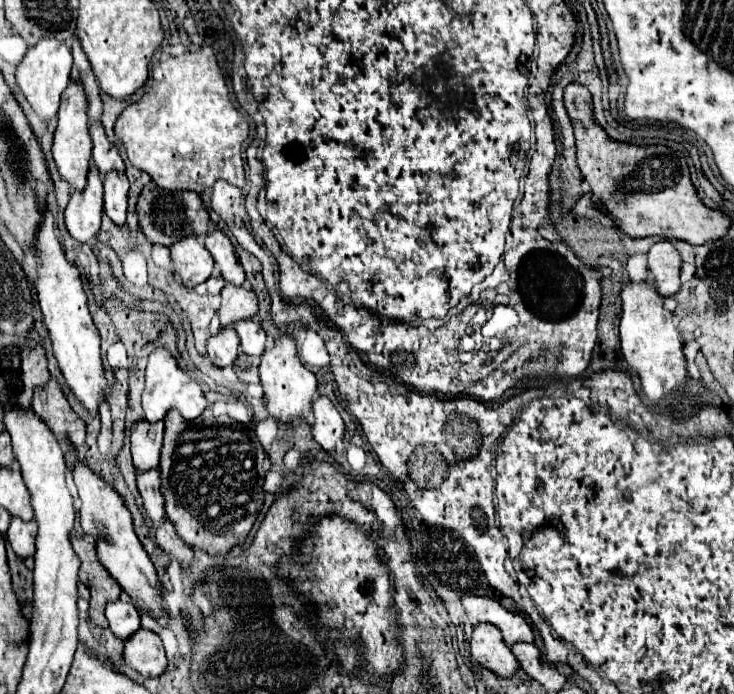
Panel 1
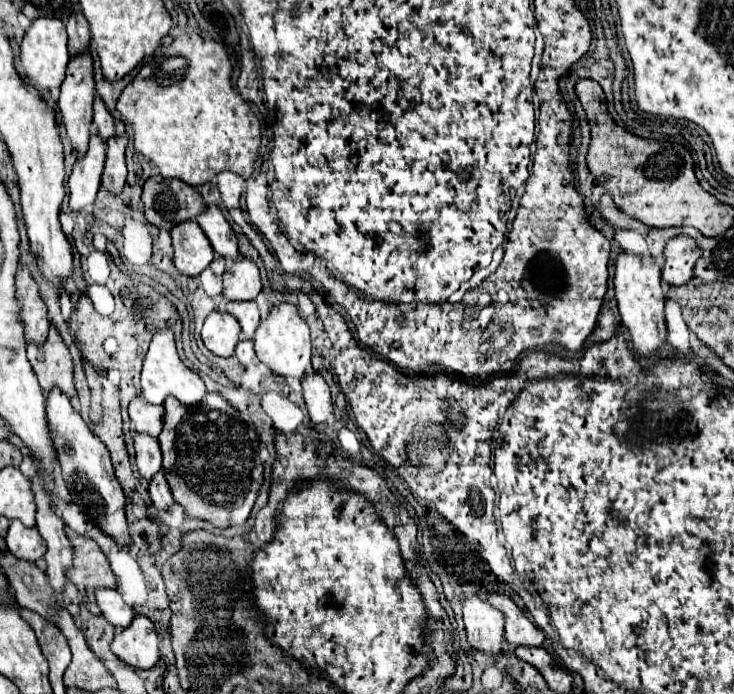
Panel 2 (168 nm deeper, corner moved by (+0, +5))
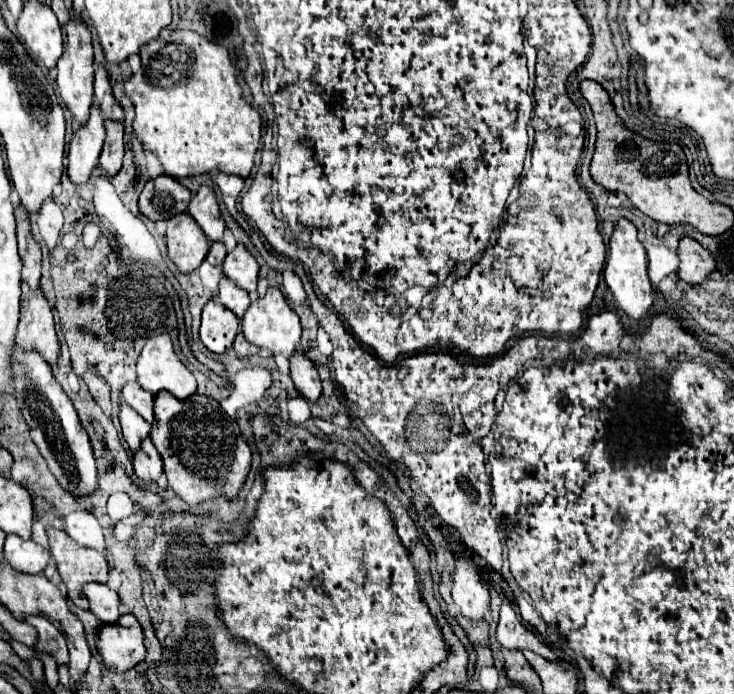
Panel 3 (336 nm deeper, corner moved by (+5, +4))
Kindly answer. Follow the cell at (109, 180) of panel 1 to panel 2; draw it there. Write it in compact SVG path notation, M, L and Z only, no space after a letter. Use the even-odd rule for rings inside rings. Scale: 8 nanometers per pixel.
M126 135L110 139L106 143L106 165L102 173L102 187L110 193L110 197L116 197L122 193L126 185L126 161L124 161L124 149L126 149Z

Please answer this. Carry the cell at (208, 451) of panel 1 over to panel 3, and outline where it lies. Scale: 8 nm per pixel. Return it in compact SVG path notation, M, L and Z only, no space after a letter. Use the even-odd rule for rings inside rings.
M171 392L157 394L151 440L163 458L169 486L189 506L217 496L237 500L251 468L251 450L237 422L231 420L213 398L193 394L185 400L177 400Z

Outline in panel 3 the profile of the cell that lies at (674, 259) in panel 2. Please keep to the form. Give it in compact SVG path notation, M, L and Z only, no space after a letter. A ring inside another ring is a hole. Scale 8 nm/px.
M685 236L679 242L679 278L689 284L703 282L711 272L717 270L717 260L713 260L713 254L709 254L697 240Z

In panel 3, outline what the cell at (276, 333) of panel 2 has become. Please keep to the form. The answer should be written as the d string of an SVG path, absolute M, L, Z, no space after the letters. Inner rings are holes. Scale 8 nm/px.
M269 286L267 294L263 298L257 298L251 304L251 308L241 318L241 324L243 324L243 334L251 344L255 344L259 348L269 348L273 354L279 352L289 358L299 346L299 338L301 338L299 316L291 310L287 298L275 286Z

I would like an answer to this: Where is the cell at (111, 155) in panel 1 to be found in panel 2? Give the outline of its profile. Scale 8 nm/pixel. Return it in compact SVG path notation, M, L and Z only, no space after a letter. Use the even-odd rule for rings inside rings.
M98 97L94 101L94 127L96 133L102 137L102 141L108 141L110 137L118 137L124 133L124 123L116 121Z

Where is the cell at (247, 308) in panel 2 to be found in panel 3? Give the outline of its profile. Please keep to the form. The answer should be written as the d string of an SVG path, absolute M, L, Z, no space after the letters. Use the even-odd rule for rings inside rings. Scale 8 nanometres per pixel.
M221 276L219 282L219 294L217 294L219 302L225 304L231 312L235 312L239 318L243 316L243 312L249 308L251 300L249 294L243 288L237 288L237 284L233 284L227 276Z

